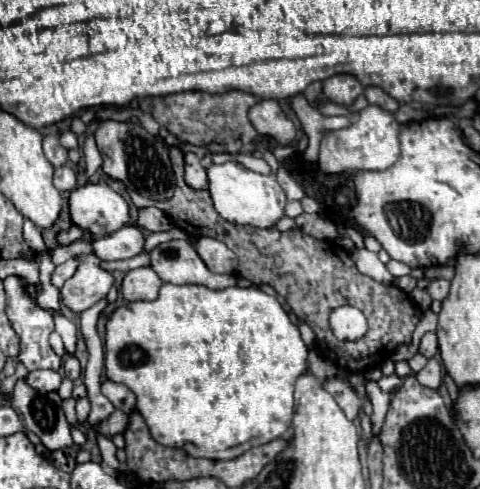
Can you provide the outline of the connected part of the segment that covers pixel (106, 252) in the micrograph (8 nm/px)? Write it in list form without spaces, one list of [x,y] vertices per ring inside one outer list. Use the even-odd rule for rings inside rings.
[[[126,226],[118,232],[92,242],[100,260],[126,260],[144,250],[144,234],[138,226]]]

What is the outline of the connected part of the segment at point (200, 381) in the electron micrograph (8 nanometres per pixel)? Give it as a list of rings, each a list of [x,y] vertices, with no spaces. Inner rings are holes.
[[[164,284],[160,288],[160,296],[152,302],[130,302],[120,306],[106,324],[106,376],[114,382],[126,384],[136,394],[136,408],[146,420],[154,440],[166,446],[178,446],[186,448],[190,456],[198,458],[210,458],[210,460],[232,460],[248,452],[250,448],[258,444],[272,442],[290,428],[292,416],[294,416],[294,384],[298,376],[308,372],[308,346],[302,340],[300,328],[290,322],[288,314],[284,312],[282,304],[276,296],[264,294],[256,286],[250,288],[224,288],[224,290],[208,290],[204,286],[176,286],[176,284]]]

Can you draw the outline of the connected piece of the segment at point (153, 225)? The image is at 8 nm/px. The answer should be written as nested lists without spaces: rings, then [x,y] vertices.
[[[142,208],[140,210],[140,218],[138,218],[138,226],[146,228],[150,232],[160,232],[160,230],[170,230],[172,222],[158,208]]]

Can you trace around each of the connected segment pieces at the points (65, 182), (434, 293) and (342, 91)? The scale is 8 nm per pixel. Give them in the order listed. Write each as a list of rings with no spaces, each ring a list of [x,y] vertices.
[[[60,166],[54,170],[54,186],[60,192],[72,192],[76,190],[76,172],[68,166]]]
[[[434,280],[430,286],[428,286],[428,292],[432,296],[432,300],[444,300],[450,292],[450,282],[448,280]]]
[[[332,76],[324,82],[324,96],[340,106],[352,106],[362,92],[364,90],[354,76]]]

